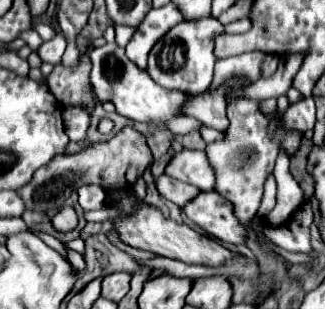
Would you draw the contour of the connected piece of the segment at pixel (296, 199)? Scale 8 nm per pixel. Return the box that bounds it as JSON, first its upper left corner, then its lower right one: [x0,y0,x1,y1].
[267,153,305,225]

